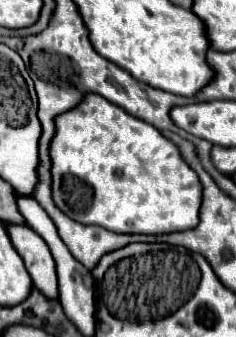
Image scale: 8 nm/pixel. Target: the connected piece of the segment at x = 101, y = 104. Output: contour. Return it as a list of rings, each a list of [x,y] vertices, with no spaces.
[[[87,93],[71,111],[55,117],[55,135],[49,147],[51,189],[55,205],[83,225],[99,225],[115,233],[175,233],[199,223],[201,183],[181,159],[179,149],[153,125],[129,115],[101,95]]]

